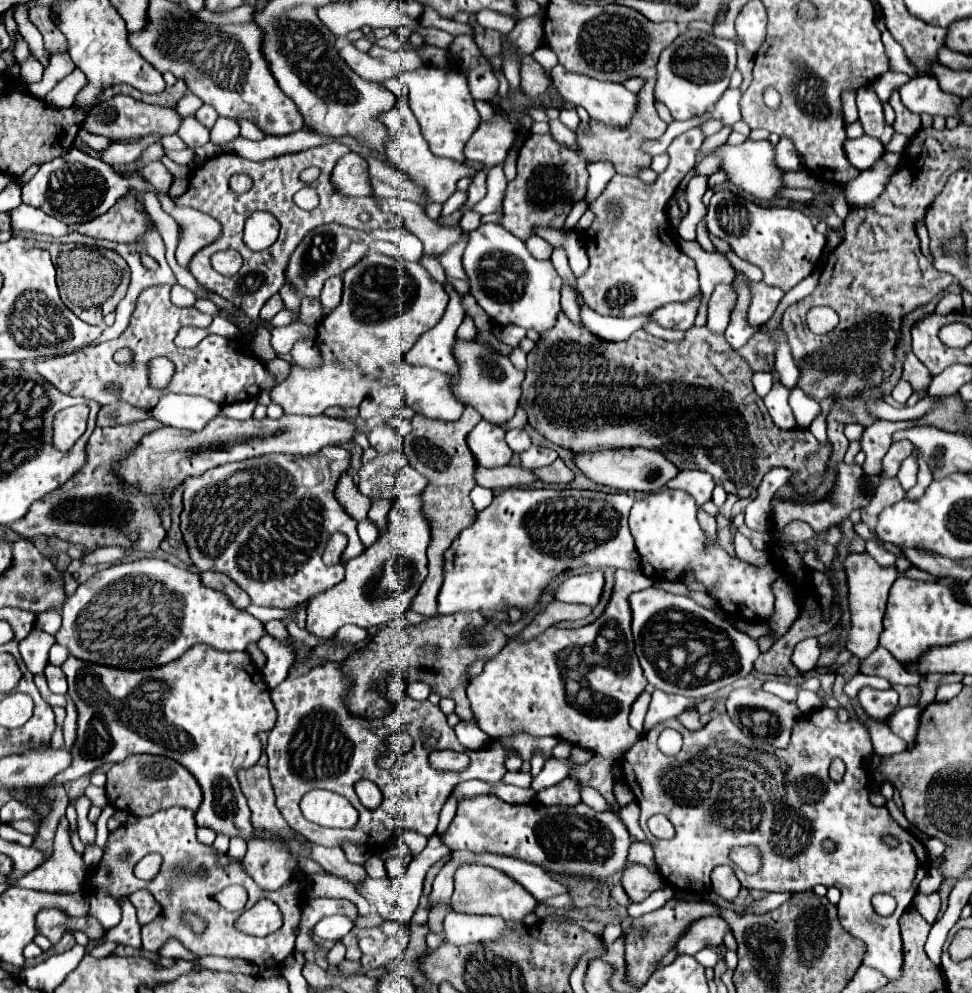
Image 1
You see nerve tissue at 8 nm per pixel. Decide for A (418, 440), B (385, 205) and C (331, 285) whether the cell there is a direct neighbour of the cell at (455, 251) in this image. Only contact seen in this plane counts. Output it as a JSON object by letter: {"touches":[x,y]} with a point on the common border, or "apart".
{"A":"apart","B":{"touches":[449,245]},"C":"apart"}

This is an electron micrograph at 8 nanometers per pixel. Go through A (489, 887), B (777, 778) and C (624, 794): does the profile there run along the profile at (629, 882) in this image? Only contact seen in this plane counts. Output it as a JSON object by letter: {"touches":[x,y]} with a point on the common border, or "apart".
{"A":"apart","B":{"touches":[661,876]},"C":"apart"}

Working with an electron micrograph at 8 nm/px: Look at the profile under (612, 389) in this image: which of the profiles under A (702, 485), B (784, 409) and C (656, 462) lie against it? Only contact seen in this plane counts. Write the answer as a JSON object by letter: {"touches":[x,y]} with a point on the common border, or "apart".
{"A":{"touches":[703,471]},"B":{"touches":[774,422]},"C":{"touches":[633,448]}}

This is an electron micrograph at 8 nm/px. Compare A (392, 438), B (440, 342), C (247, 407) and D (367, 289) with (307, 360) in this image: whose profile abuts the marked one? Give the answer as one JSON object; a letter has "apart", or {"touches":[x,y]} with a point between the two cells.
{"A":"apart","B":"apart","C":"apart","D":{"touches":[314,367]}}

